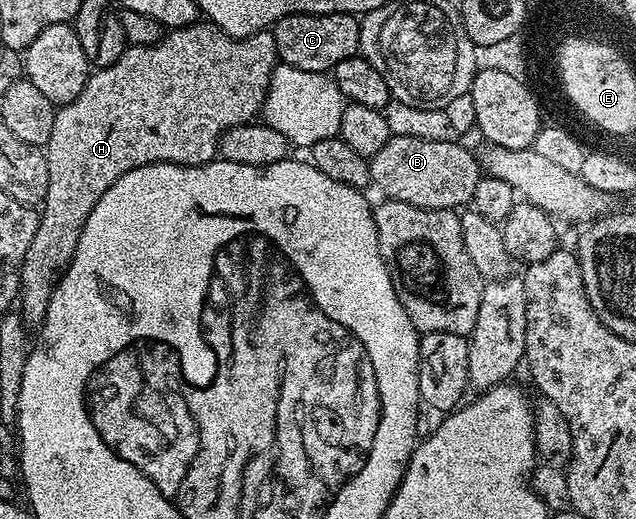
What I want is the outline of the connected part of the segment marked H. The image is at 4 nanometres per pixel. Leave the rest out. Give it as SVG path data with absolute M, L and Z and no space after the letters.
M200 22L198 24L190 24L184 28L170 29L161 40L153 45L132 44L121 54L121 58L117 58L117 62L113 62L108 68L92 71L88 75L81 94L77 94L77 98L73 98L68 104L62 105L56 111L53 118L53 134L49 134L49 142L45 145L45 155L47 165L49 166L49 190L47 191L47 197L43 199L41 205L39 229L29 244L29 250L25 253L24 264L20 270L20 289L17 304L21 309L24 325L42 325L43 320L47 317L51 295L59 287L59 281L62 280L67 273L67 268L73 262L75 251L77 250L77 242L81 238L81 230L85 226L89 214L93 214L93 206L97 206L101 194L105 194L105 190L109 190L109 186L113 186L113 182L117 182L117 178L121 178L125 174L129 174L129 170L137 170L141 166L149 166L150 164L207 164L210 160L216 159L219 151L219 142L228 130L233 126L250 124L262 113L271 75L275 65L278 63L280 63L280 59L277 54L277 42L275 41L274 31L264 30L255 32L252 36L237 38L236 36L225 34L210 22Z

